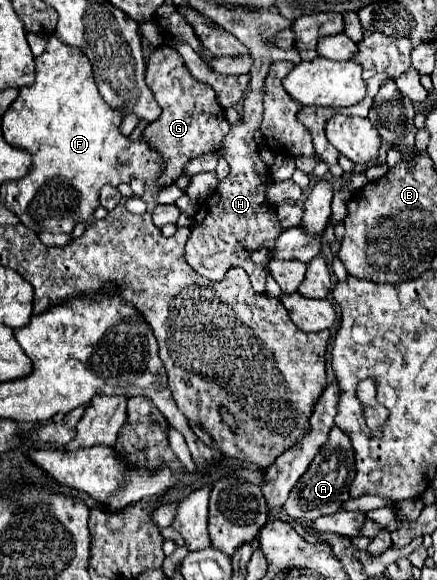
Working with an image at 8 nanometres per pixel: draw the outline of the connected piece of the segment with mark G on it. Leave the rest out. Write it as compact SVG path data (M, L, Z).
M156 47L156 49L150 53L148 65L146 65L146 85L152 89L158 105L162 107L162 115L160 115L154 123L146 125L146 129L142 131L140 139L142 139L148 147L152 147L154 151L158 151L158 153L162 155L164 171L162 171L162 175L158 177L156 187L168 187L168 185L172 185L172 183L182 175L184 165L186 165L190 159L200 157L200 155L204 155L204 153L214 153L214 151L220 149L222 139L224 139L226 133L230 131L230 123L224 119L224 109L218 105L214 89L212 89L210 85L206 85L206 83L196 81L196 79L190 75L190 71L186 69L182 57L180 57L174 49L170 49L170 47L164 47L164 49L162 49L162 47Z

